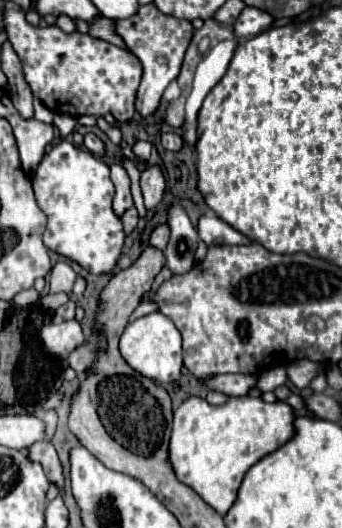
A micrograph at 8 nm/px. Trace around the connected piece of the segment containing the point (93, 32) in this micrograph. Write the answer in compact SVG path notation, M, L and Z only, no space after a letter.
M97 17L95 21L89 23L89 35L95 37L95 39L113 43L113 45L117 45L117 47L121 47L121 49L125 47L125 41L115 33L115 23L105 21L103 17Z

